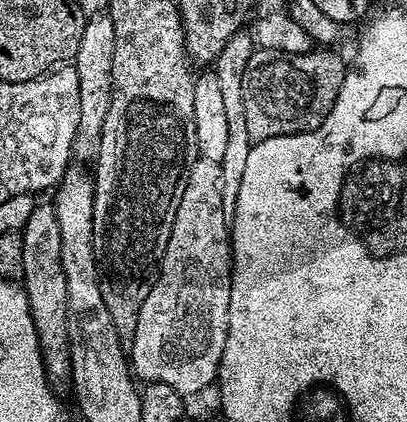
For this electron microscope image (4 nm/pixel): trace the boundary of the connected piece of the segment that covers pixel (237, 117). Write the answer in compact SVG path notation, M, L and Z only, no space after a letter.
M240 32L234 34L225 44L225 48L216 56L213 63L213 72L217 76L221 87L221 96L225 107L225 117L229 123L229 140L225 147L225 156L221 156L221 212L225 212L228 224L235 218L235 205L237 192L241 188L241 180L245 176L245 164L251 162L252 142L249 140L249 131L245 124L245 100L243 99L243 77L245 68L249 64L253 53L253 43L250 33Z

